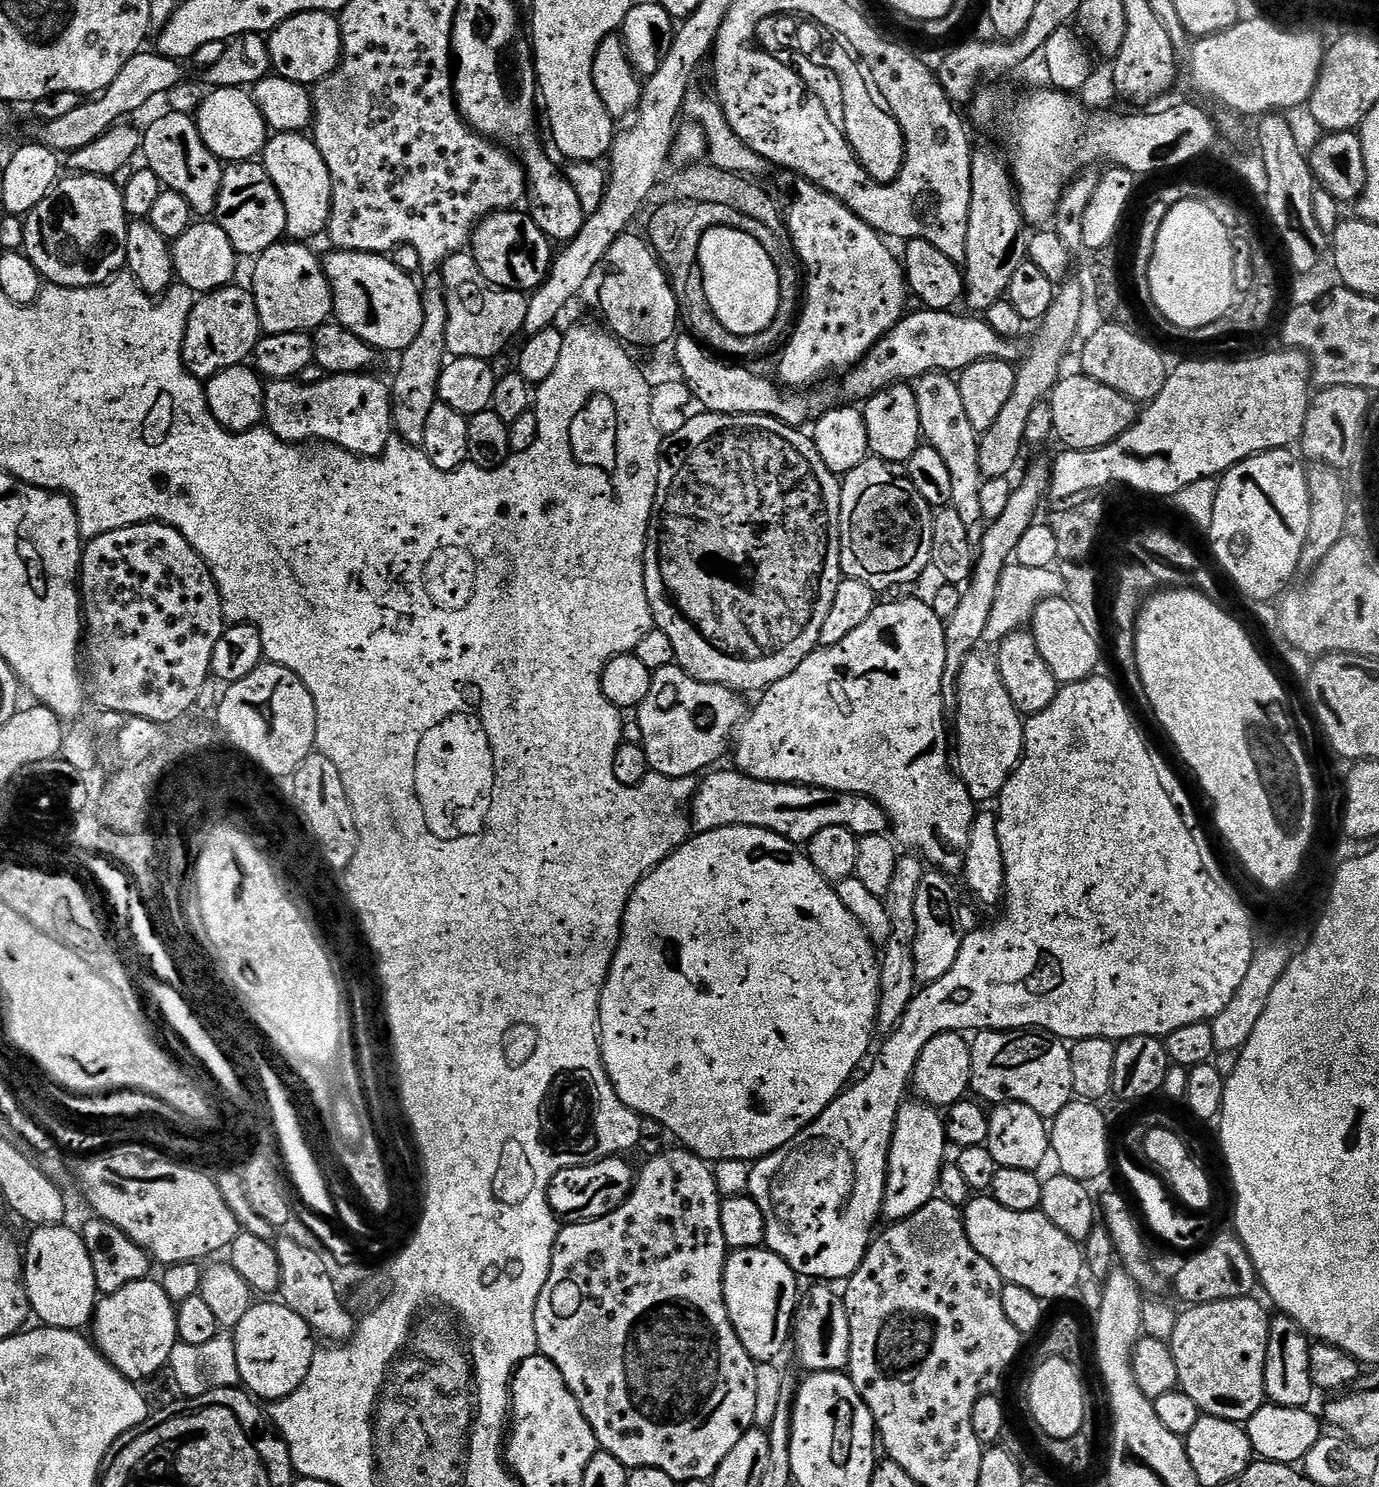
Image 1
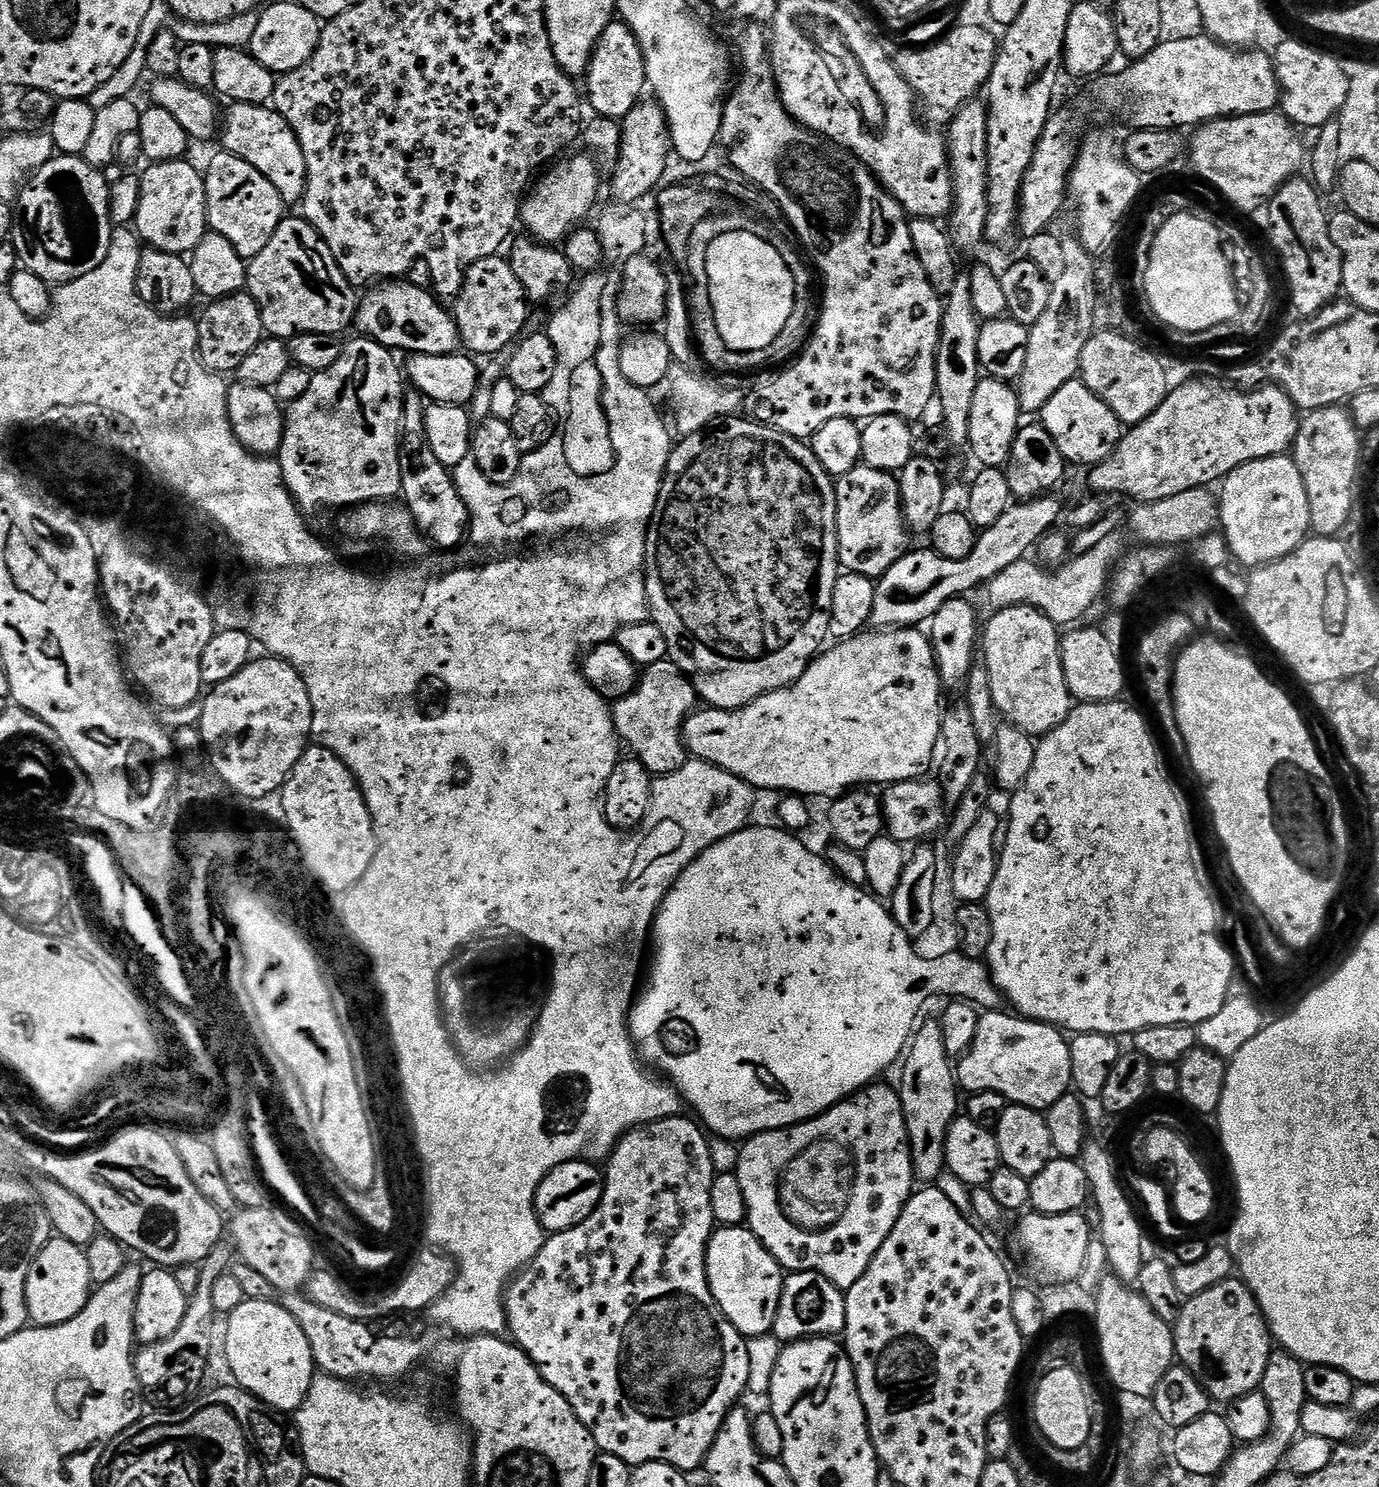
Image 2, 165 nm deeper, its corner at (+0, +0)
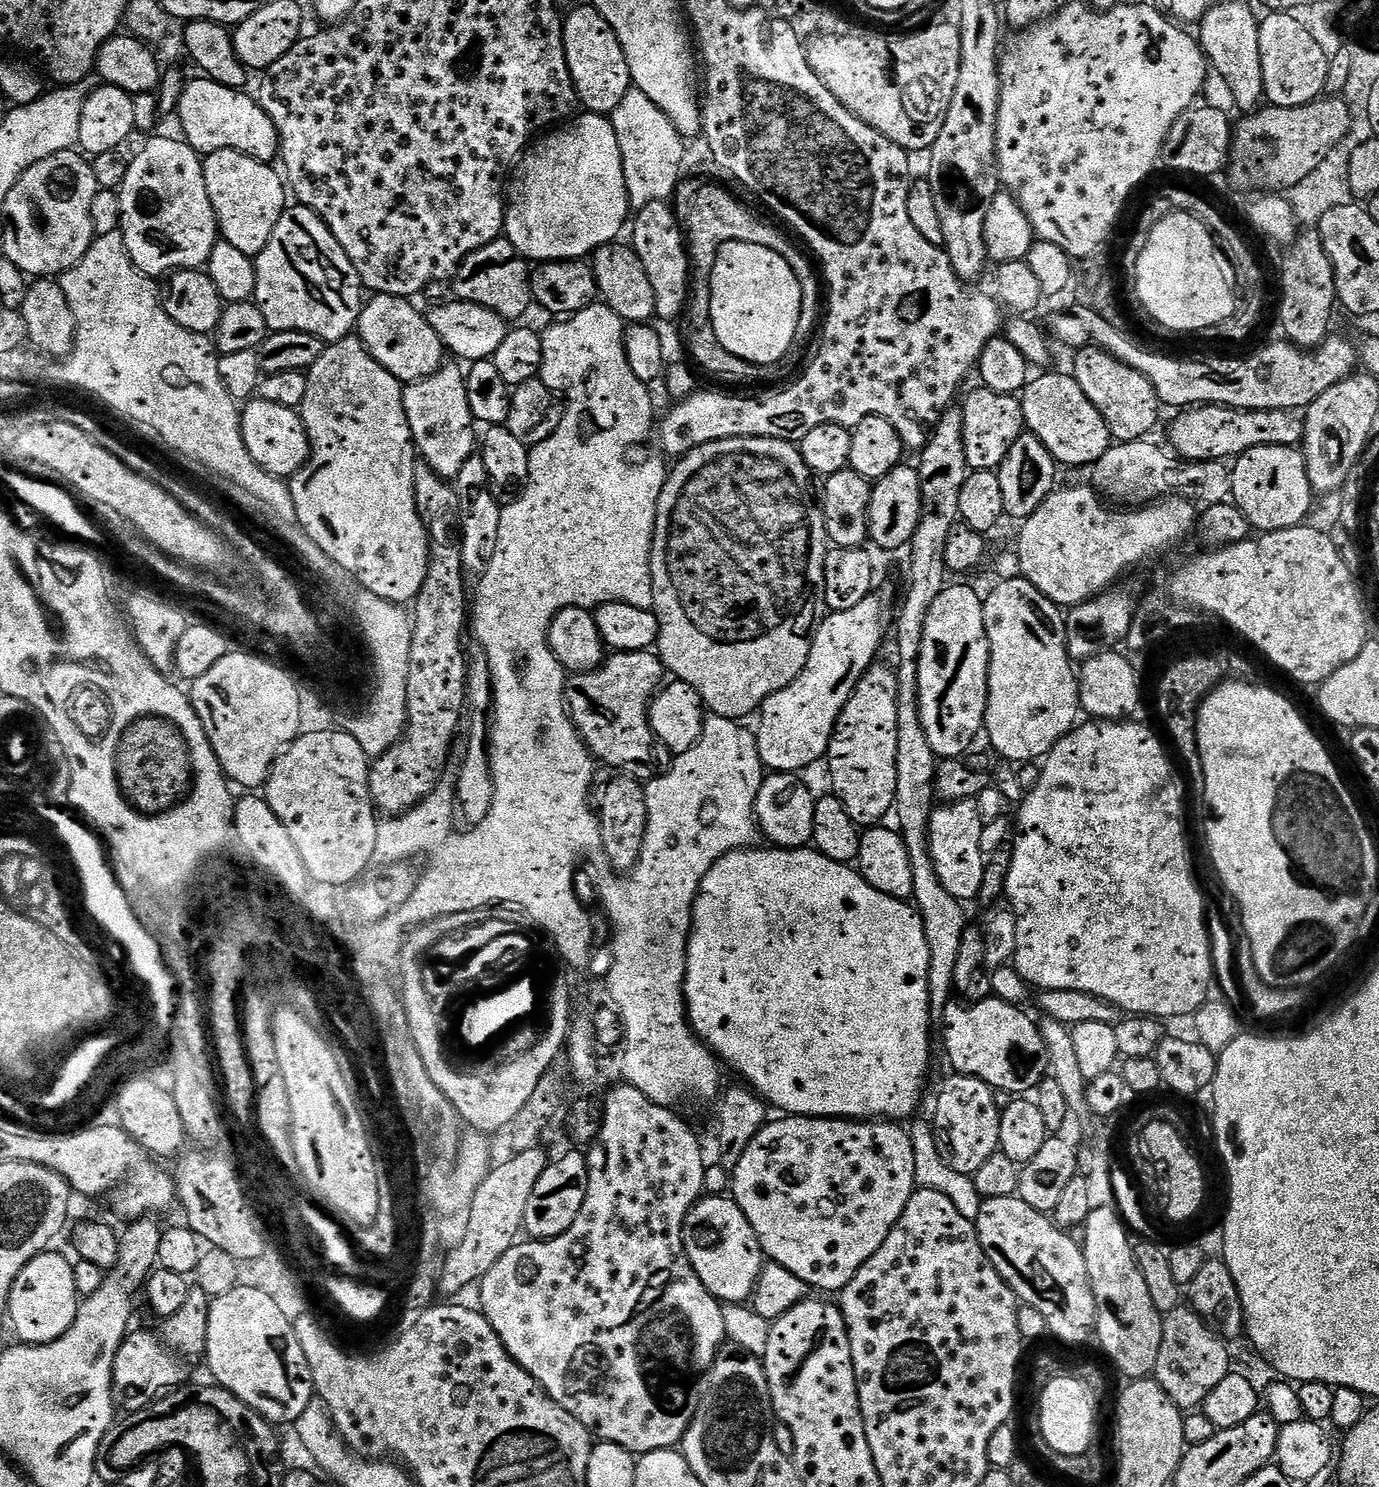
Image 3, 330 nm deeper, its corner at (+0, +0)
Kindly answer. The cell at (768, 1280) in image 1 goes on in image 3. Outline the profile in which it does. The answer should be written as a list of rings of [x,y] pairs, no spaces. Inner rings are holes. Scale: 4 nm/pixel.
[[[705,1195],[699,1200],[686,1214],[684,1249],[690,1258],[690,1266],[694,1266],[698,1278],[702,1278],[702,1286],[706,1286],[706,1290],[710,1290],[714,1299],[725,1305],[743,1305],[745,1302],[751,1301],[752,1292],[756,1288],[760,1272],[766,1263],[766,1257],[754,1234],[754,1226],[750,1226],[746,1214],[742,1214],[742,1210],[735,1200],[727,1195]]]

